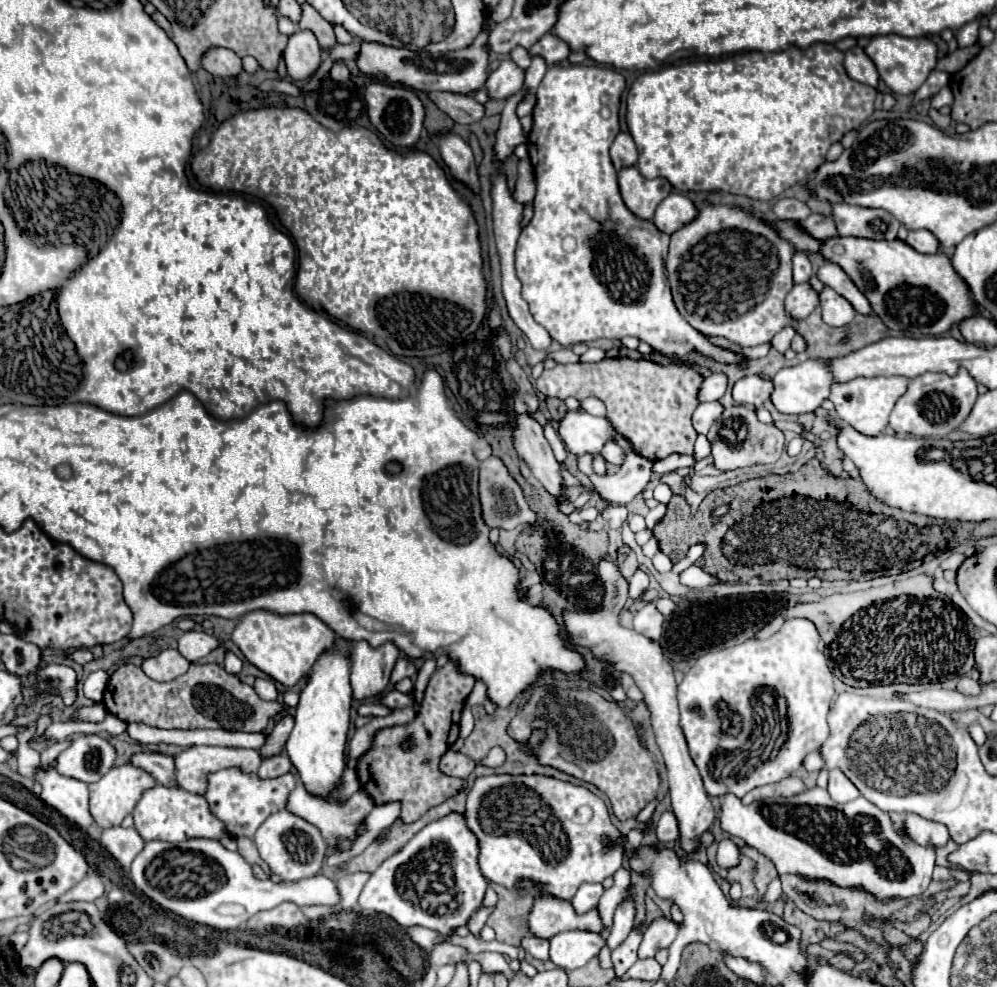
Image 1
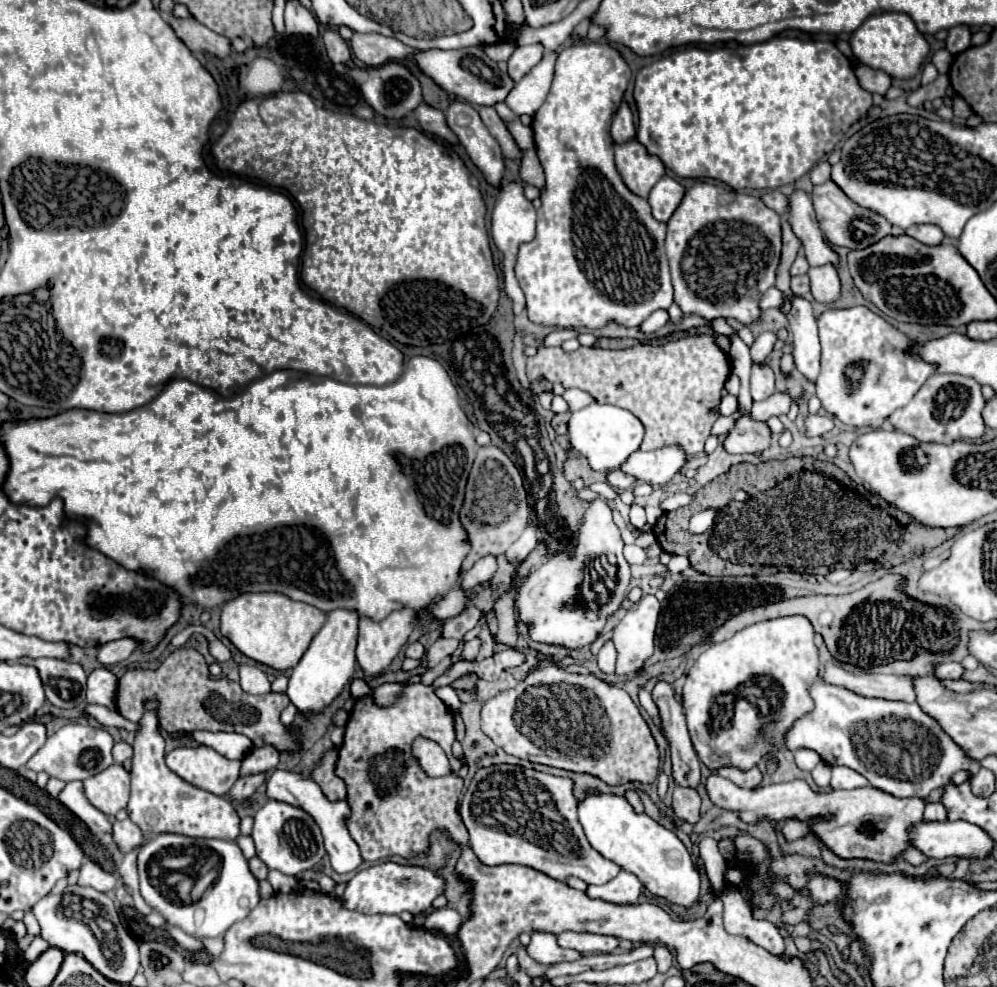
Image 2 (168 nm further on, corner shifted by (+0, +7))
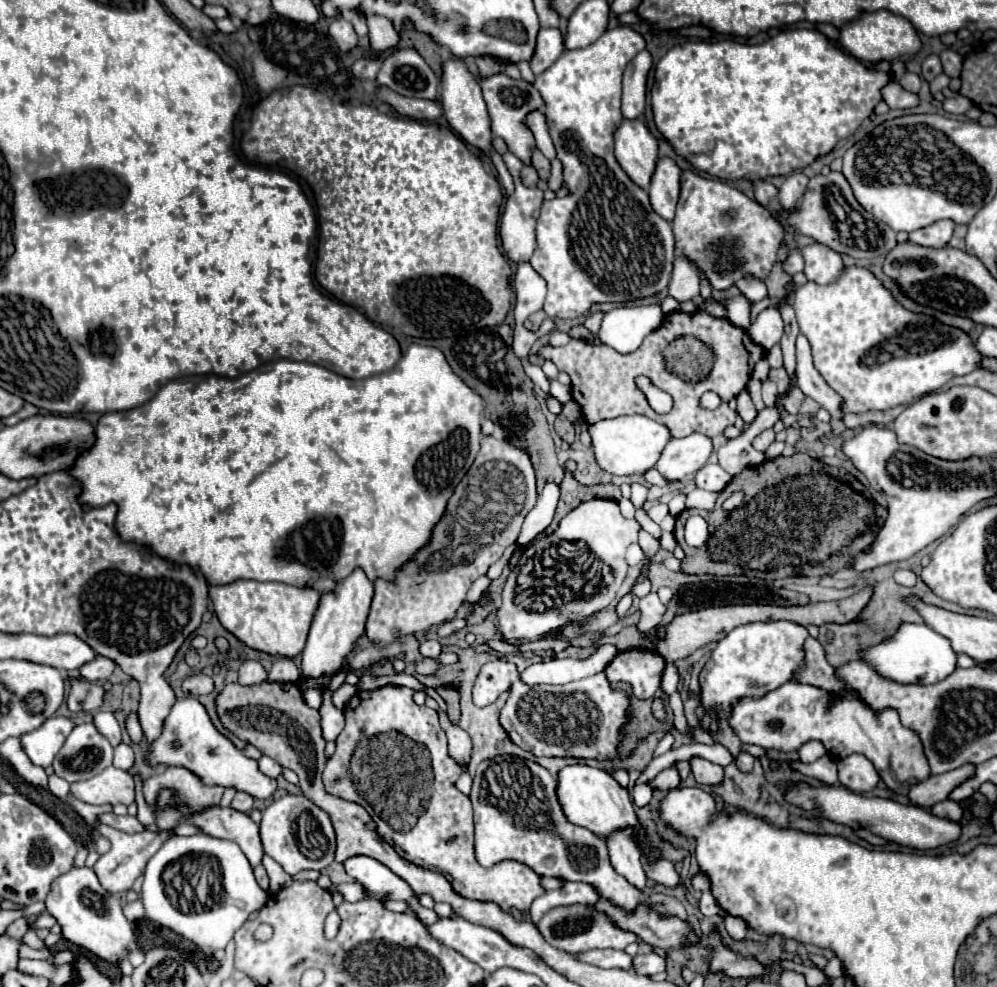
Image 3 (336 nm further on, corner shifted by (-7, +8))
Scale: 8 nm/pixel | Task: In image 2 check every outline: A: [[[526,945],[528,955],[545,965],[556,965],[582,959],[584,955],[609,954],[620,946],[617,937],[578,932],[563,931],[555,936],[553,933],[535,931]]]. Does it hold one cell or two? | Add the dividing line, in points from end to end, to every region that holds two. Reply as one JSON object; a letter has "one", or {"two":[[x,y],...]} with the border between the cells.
{"A":{"two":[[556,936],[556,941],[564,948],[573,948],[584,954]]}}

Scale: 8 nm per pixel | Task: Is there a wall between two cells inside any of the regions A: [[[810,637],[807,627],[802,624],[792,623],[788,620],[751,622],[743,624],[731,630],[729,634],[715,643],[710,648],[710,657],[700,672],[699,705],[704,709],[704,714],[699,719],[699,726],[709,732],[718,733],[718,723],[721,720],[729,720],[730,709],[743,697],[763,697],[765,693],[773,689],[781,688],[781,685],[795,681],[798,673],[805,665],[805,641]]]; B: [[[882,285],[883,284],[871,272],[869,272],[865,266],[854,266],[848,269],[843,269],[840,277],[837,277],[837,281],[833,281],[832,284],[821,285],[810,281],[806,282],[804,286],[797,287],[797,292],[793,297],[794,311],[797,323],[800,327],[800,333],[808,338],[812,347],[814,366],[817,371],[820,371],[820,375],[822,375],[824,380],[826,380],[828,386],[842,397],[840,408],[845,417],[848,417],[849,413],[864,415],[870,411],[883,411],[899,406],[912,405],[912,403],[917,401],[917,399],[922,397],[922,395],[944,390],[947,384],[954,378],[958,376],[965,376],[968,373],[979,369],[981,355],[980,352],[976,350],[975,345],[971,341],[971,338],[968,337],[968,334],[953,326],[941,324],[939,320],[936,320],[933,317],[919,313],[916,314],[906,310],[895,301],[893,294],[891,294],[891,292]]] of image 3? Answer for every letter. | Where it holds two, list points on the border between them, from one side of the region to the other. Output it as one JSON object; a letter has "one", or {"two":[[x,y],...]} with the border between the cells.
{"A":"one","B":"one"}

